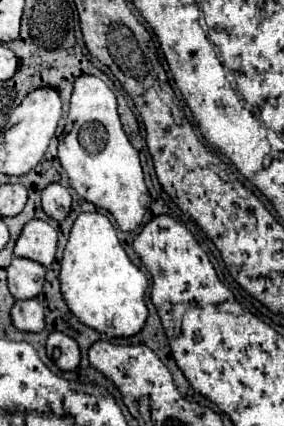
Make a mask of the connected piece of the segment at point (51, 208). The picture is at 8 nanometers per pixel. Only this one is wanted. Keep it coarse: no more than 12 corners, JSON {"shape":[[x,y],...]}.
{"shape":[[49,184],[41,192],[47,216],[65,220],[71,194],[61,184]]}

